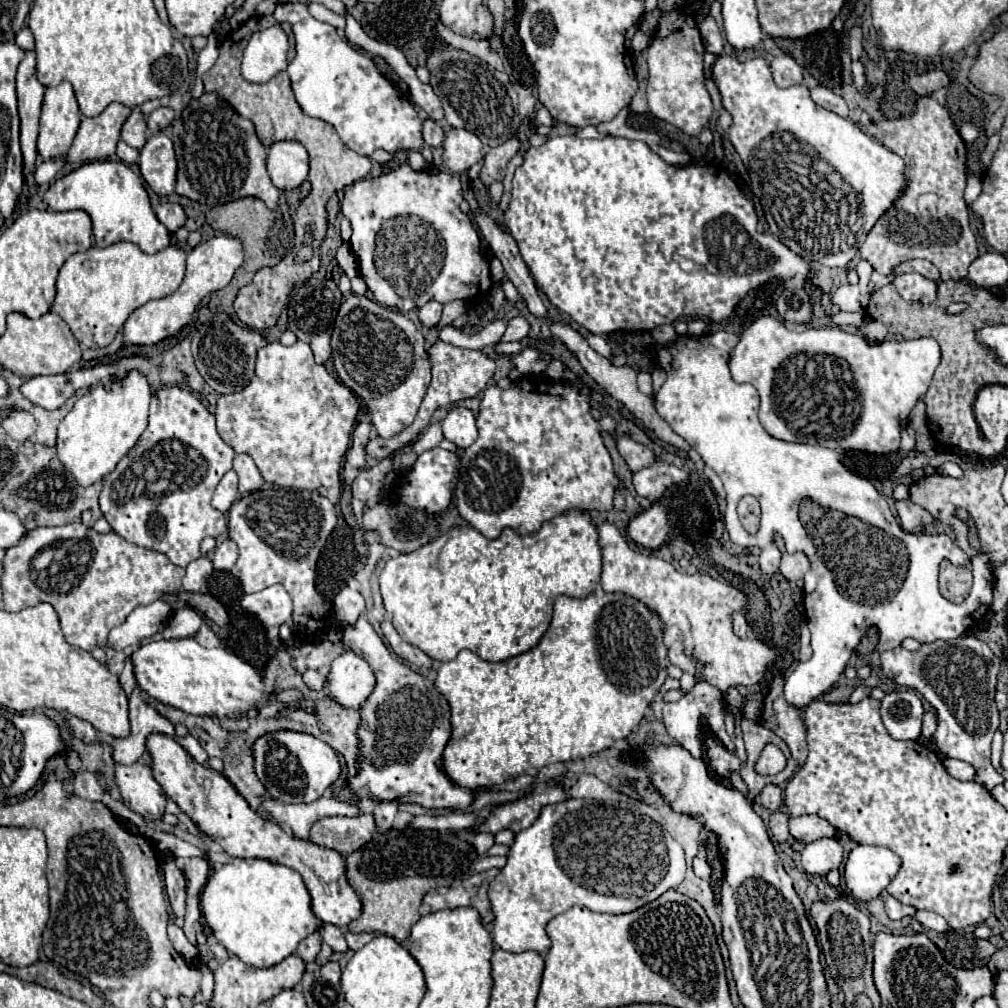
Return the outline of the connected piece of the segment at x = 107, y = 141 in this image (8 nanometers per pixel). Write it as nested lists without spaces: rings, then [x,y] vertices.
[[[119,102],[107,106],[95,118],[83,118],[77,130],[75,142],[67,154],[69,162],[89,162],[107,160],[115,156],[121,126],[131,114],[131,108]]]

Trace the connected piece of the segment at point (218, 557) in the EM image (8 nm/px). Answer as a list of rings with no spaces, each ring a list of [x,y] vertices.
[[[225,540],[221,542],[211,556],[211,562],[215,566],[215,570],[231,570],[233,564],[237,562],[237,544],[233,540]]]

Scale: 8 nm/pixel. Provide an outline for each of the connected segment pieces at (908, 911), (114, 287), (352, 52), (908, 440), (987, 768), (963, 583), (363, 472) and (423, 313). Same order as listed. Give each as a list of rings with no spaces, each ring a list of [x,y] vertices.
[[[889,896],[885,900],[885,912],[889,914],[891,920],[901,920],[903,916],[915,916],[915,908],[913,906],[903,906],[893,896]]]
[[[119,242],[105,250],[93,246],[65,260],[57,276],[57,294],[53,310],[65,320],[79,344],[87,348],[105,348],[123,328],[133,310],[149,300],[173,294],[185,276],[185,250],[167,246],[157,254],[145,254],[131,242]]]
[[[277,4],[273,18],[289,22],[295,36],[295,58],[287,66],[297,104],[307,116],[317,116],[335,126],[339,138],[351,150],[371,156],[373,150],[421,150],[421,118],[415,108],[375,68],[373,60],[339,38],[335,28],[315,20],[305,4]]]
[[[907,426],[901,434],[901,448],[899,450],[905,454],[907,450],[913,450],[913,448],[915,448],[915,432],[913,432],[913,428]]]
[[[963,636],[921,644],[917,652],[897,646],[881,654],[881,668],[887,678],[917,690],[933,706],[937,714],[937,730],[933,738],[943,754],[973,764],[977,768],[975,782],[983,784],[987,790],[1005,782],[1005,778],[991,766],[991,738],[999,728],[995,690],[1001,658],[997,658],[985,642]]]
[[[945,559],[940,564],[938,581],[942,596],[949,602],[961,604],[970,593],[973,583],[972,571],[964,566],[954,566]]]
[[[393,452],[391,458],[387,456],[385,460],[381,460],[379,464],[375,464],[375,466],[371,466],[371,468],[361,468],[361,470],[359,470],[357,478],[355,478],[353,484],[351,484],[353,498],[369,504],[369,502],[373,502],[373,500],[379,496],[387,472],[393,470],[393,456],[395,456],[395,454],[397,454],[397,452]]]
[[[429,300],[425,306],[419,308],[419,320],[423,326],[437,326],[439,320],[441,320],[441,314],[443,314],[443,304],[441,302],[435,302],[435,300]]]

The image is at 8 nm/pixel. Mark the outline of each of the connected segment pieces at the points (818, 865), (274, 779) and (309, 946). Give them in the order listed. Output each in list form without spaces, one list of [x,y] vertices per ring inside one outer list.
[[[821,838],[809,842],[801,852],[801,864],[809,874],[827,876],[829,870],[841,866],[841,860],[843,860],[843,848],[835,838]]]
[[[277,730],[257,738],[253,744],[253,762],[255,774],[263,782],[267,792],[287,804],[309,804],[321,798],[325,788],[329,788],[341,774],[339,758],[329,744],[311,734],[293,730]]]
[[[313,932],[299,944],[297,956],[301,956],[305,962],[313,962],[317,958],[319,950],[321,950],[321,936],[319,936],[319,932]]]

